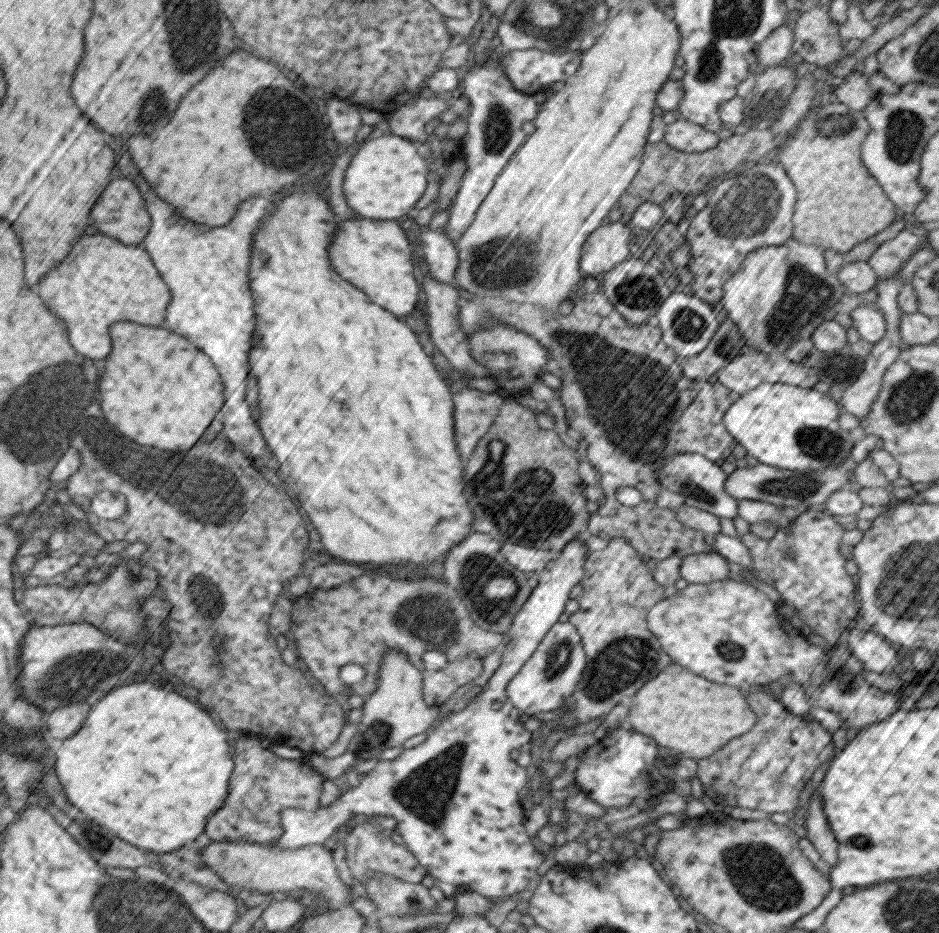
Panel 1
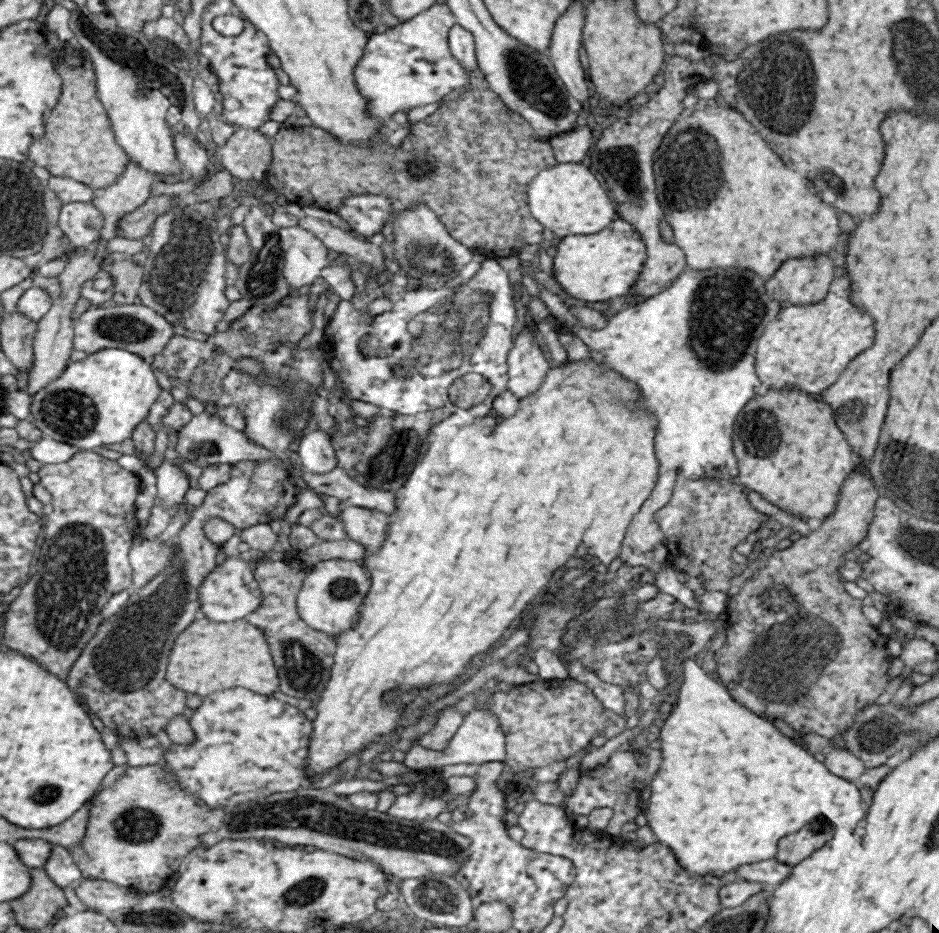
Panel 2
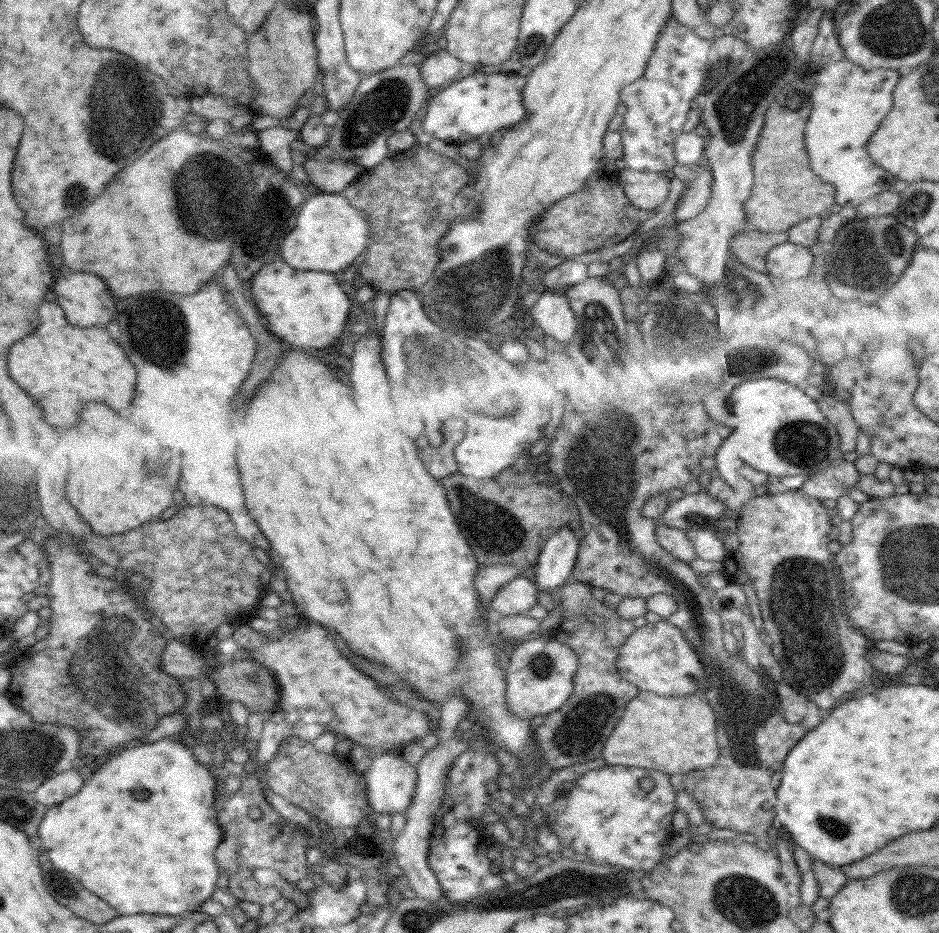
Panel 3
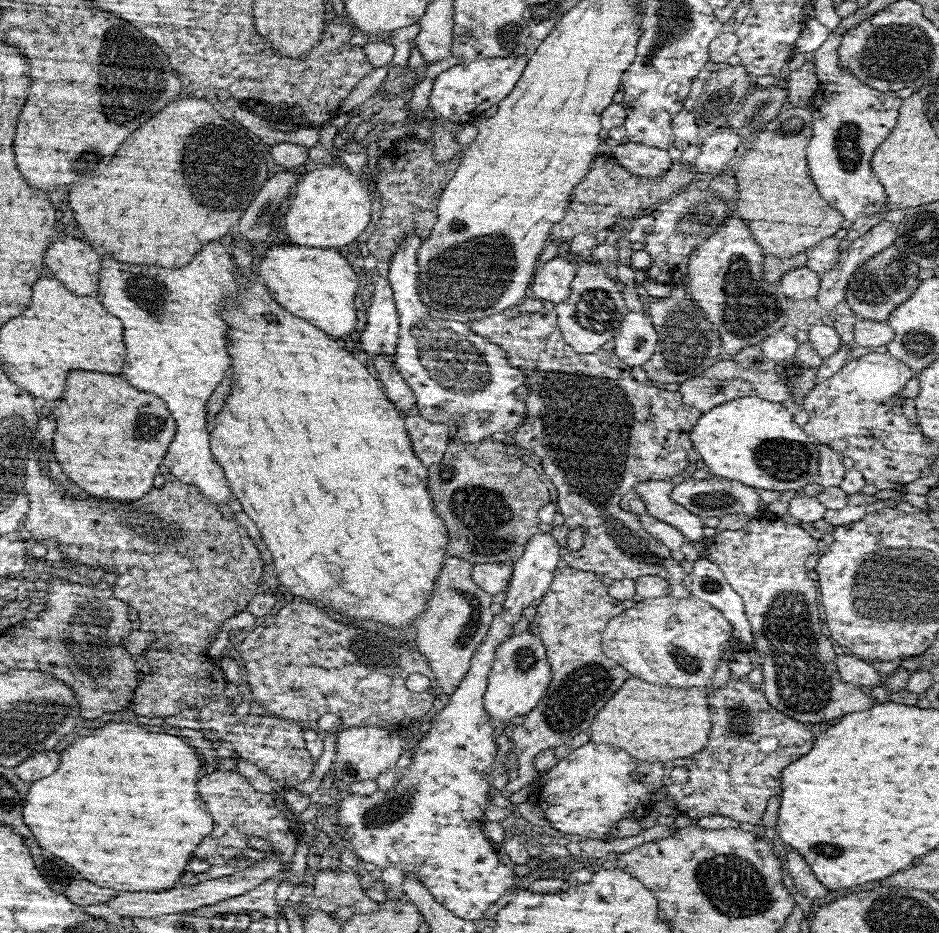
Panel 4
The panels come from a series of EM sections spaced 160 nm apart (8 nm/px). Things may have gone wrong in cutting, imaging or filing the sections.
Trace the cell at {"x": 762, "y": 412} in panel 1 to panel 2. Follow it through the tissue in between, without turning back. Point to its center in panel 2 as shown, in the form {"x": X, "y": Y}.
{"x": 97, "y": 402}

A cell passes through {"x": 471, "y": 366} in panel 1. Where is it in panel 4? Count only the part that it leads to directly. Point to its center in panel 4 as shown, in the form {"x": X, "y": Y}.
{"x": 395, "y": 387}

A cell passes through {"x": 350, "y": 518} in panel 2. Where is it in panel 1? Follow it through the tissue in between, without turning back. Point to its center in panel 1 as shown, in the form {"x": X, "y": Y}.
{"x": 524, "y": 559}

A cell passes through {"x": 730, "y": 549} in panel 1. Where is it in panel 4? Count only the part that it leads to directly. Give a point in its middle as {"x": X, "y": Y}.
{"x": 708, "y": 584}

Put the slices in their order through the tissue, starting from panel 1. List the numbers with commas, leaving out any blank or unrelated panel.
1, 4, 3, 2

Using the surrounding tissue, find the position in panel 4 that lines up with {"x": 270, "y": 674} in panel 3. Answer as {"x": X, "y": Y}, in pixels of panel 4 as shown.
{"x": 258, "y": 655}

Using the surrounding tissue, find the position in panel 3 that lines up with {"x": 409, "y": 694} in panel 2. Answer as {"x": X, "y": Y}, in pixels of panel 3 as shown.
{"x": 473, "y": 760}

